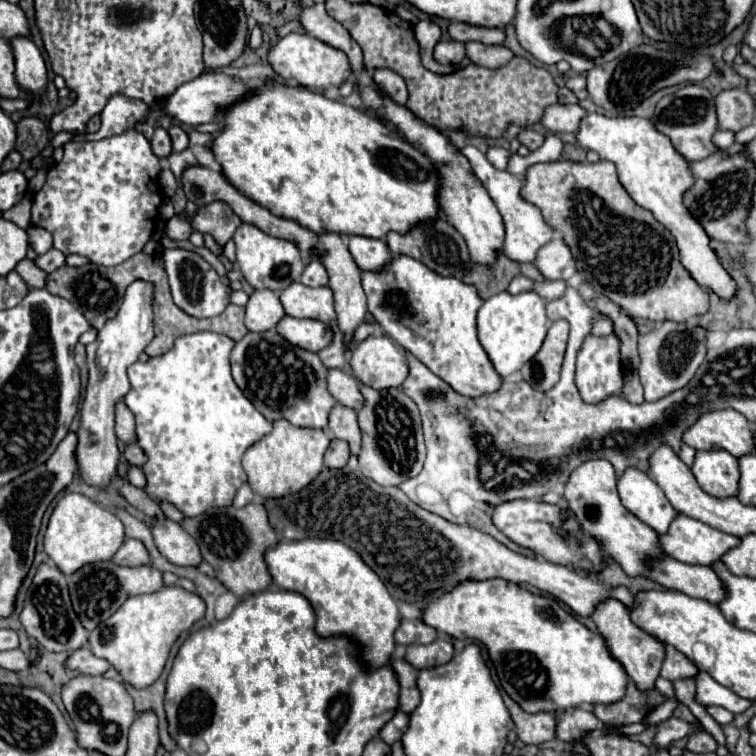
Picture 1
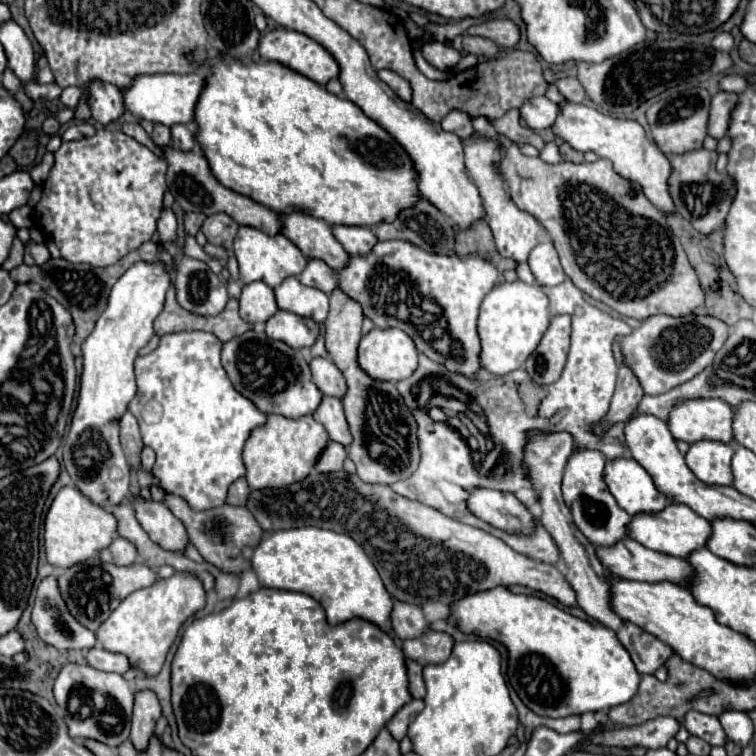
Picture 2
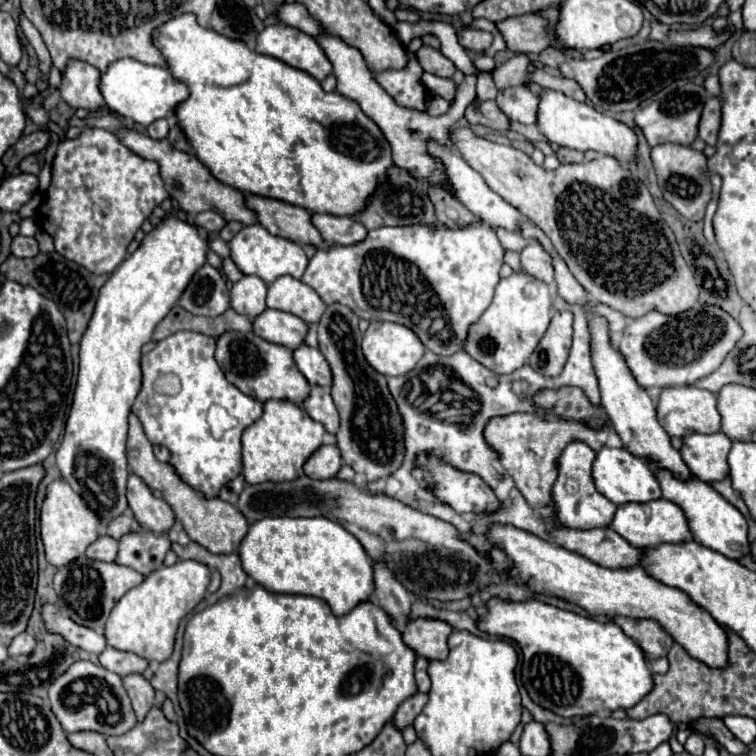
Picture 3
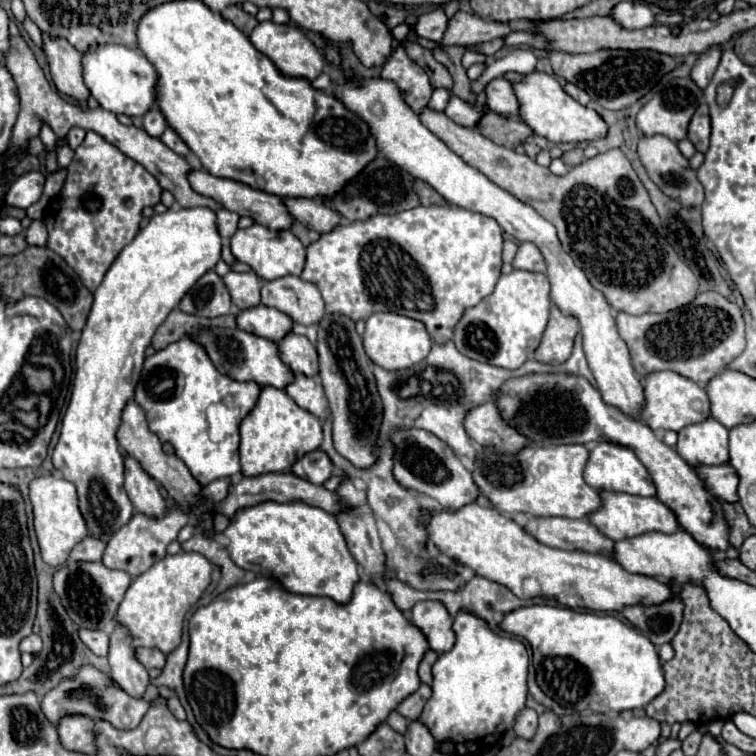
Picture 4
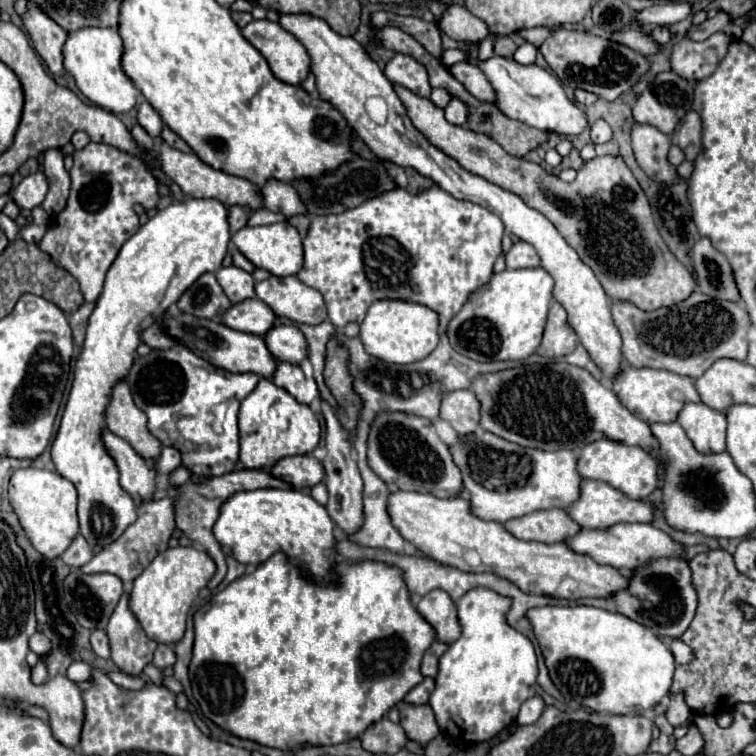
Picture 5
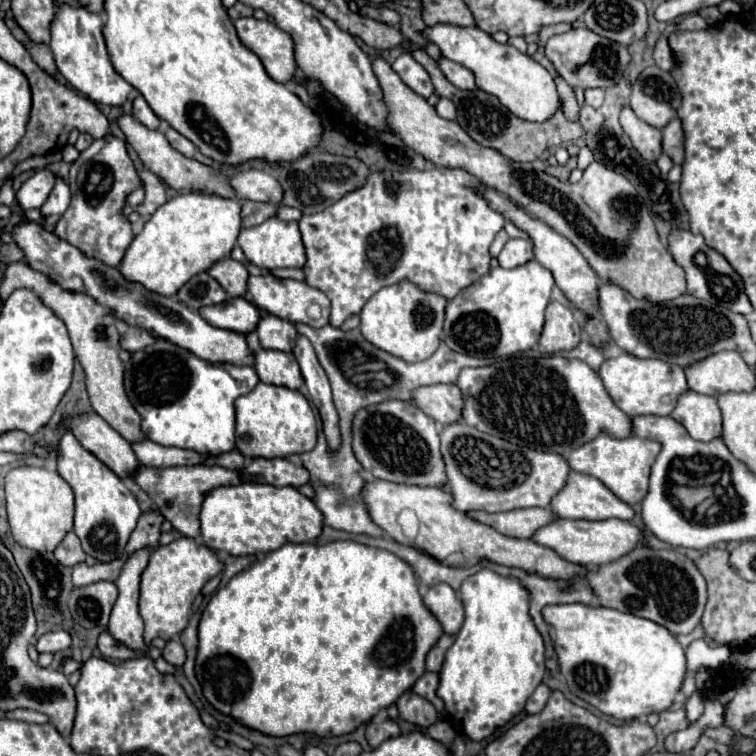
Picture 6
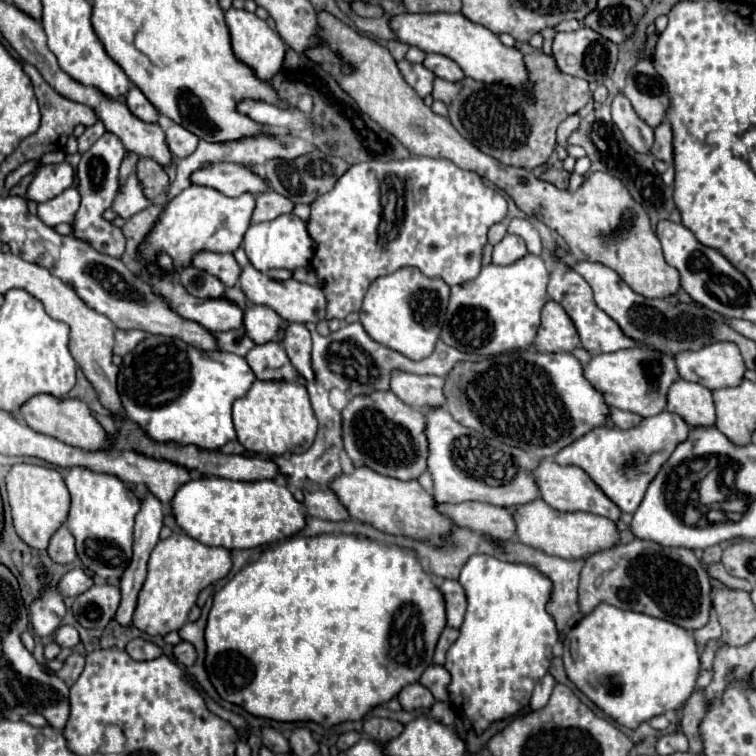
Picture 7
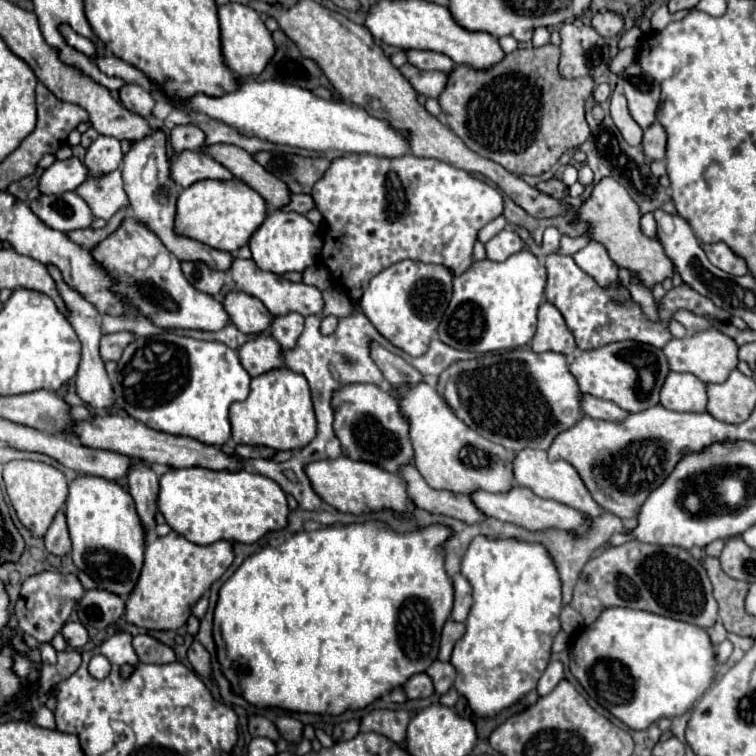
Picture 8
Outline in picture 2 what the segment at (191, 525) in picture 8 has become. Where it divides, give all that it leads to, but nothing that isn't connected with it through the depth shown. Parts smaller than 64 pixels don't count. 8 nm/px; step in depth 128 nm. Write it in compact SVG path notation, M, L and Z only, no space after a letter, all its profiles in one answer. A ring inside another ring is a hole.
M316 526L274 530L258 542L250 562L264 588L294 590L316 598L324 606L330 624L342 624L348 618L364 618L384 632L390 632L388 610L392 610L392 598L384 590L382 578L362 546L348 534Z

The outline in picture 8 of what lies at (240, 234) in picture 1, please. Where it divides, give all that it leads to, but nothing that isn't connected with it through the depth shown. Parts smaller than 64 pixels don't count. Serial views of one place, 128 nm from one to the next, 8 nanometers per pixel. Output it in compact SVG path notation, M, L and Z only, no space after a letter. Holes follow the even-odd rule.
M276 210L274 214L270 214L250 238L250 250L252 250L254 262L262 270L268 270L274 274L304 272L306 268L314 266L322 252L322 244L324 240L322 240L320 228L316 228L304 214L284 212L284 210Z

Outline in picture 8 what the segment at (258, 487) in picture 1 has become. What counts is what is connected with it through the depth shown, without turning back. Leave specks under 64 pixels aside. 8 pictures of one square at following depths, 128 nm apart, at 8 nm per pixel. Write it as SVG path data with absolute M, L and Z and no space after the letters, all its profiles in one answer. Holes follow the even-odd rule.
M286 366L252 378L250 396L244 402L234 402L230 406L230 424L234 444L268 446L274 450L296 450L308 446L316 436L316 418L306 378Z

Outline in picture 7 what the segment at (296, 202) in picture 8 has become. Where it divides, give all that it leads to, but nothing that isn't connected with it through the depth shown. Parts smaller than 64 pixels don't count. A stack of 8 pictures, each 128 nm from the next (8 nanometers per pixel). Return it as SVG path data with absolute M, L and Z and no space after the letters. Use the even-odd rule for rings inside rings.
M268 188L266 192L256 196L256 210L252 214L252 224L264 222L264 220L274 220L280 214L292 212L292 208L294 208L292 200L288 200L286 196L278 194L276 190Z

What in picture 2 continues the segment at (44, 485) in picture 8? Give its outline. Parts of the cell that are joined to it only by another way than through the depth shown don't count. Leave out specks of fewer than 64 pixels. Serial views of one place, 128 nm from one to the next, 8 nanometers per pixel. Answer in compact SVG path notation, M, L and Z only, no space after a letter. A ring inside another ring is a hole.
M64 486L56 494L44 522L44 542L46 542L46 558L52 566L68 568L76 562L84 562L84 558L98 556L104 546L110 546L116 536L116 518L100 506L92 504L80 490L74 486Z

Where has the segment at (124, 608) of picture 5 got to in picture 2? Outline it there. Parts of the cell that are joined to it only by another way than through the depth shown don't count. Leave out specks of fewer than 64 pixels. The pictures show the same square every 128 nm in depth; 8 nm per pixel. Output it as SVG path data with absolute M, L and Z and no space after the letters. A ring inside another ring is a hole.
M152 690L134 692L134 718L132 718L130 738L138 750L146 750L160 714L162 714L162 708Z

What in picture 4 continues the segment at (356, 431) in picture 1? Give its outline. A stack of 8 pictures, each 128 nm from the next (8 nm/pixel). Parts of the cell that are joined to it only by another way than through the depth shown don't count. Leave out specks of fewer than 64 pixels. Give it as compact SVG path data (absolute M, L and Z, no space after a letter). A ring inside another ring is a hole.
M294 374L292 382L284 390L300 408L316 414L320 420L328 416L328 400L324 398L324 388L316 378Z

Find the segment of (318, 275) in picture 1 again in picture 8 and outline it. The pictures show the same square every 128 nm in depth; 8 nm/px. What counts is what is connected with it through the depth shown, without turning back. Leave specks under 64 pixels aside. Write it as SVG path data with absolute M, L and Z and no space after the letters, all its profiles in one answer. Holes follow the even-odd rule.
M348 154L338 156L330 162L330 168L316 182L312 196L316 198L316 208L324 214L328 232L324 238L322 262L332 272L334 280L344 280L344 276L358 276L358 284L346 284L348 296L358 300L372 276L384 268L400 262L404 258L442 264L456 274L468 270L472 260L472 248L476 234L482 226L502 214L502 196L490 184L470 176L468 172L454 168L446 162L432 158L418 158L406 154L404 158L372 158L368 154Z

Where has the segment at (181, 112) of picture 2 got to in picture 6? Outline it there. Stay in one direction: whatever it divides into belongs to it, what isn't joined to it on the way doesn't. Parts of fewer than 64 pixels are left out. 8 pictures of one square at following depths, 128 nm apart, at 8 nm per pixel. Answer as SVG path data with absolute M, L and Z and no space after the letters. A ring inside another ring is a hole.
M56 4L54 18L50 24L50 48L60 74L68 80L72 88L86 94L92 102L122 106L134 88L114 70L102 36L102 26L104 26L102 16L86 10L84 6Z

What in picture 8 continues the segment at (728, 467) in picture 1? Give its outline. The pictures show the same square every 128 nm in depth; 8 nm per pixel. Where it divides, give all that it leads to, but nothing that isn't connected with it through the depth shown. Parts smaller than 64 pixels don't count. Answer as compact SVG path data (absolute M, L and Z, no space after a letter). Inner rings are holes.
M668 372L660 390L660 404L674 412L704 412L706 410L706 384L694 374Z

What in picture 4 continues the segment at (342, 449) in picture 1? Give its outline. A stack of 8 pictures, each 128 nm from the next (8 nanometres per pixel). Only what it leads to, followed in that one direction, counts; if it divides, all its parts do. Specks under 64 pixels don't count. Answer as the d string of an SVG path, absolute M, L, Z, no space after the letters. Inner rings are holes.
M314 450L314 452L302 456L300 460L296 460L290 470L296 476L300 476L312 484L322 484L332 476L334 464L324 450Z

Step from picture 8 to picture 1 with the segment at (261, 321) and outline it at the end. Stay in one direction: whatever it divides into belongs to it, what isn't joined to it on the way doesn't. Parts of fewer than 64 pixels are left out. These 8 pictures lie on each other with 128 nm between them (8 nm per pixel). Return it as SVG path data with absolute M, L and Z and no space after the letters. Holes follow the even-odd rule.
M330 368L326 382L328 382L328 392L334 396L336 402L340 402L352 410L360 410L360 406L364 404L364 398L358 390L358 380L354 376L350 376L344 370Z

